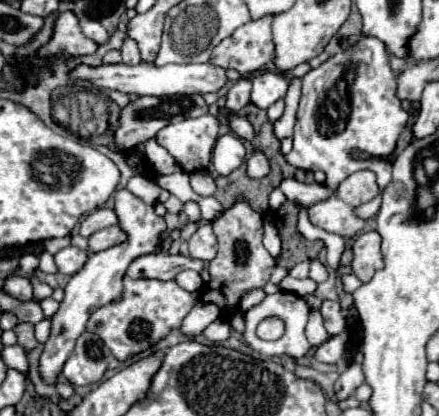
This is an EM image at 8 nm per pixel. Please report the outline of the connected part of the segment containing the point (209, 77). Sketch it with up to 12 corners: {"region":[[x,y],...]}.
{"region":[[213,64],[77,66],[71,78],[137,96],[225,86]]}

